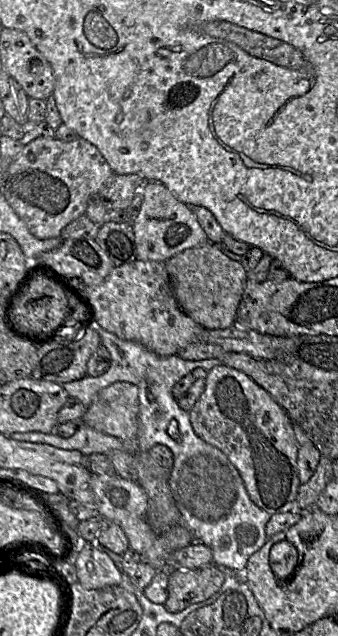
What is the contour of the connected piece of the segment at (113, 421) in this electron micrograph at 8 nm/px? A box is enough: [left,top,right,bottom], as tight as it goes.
[82,381,138,454]

